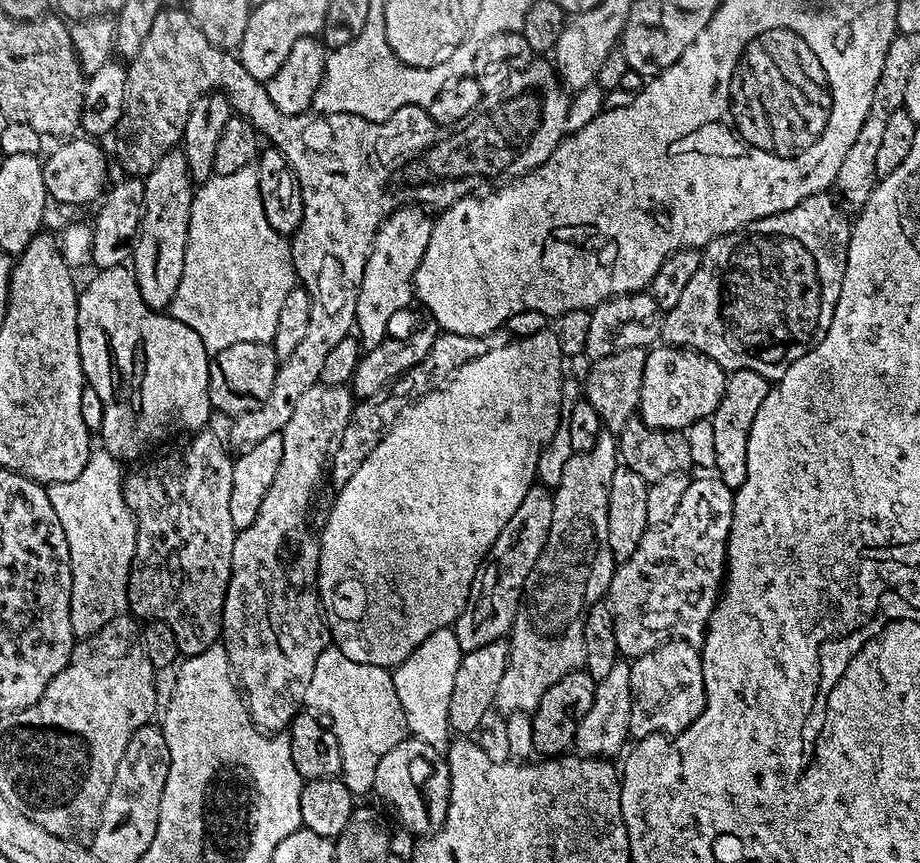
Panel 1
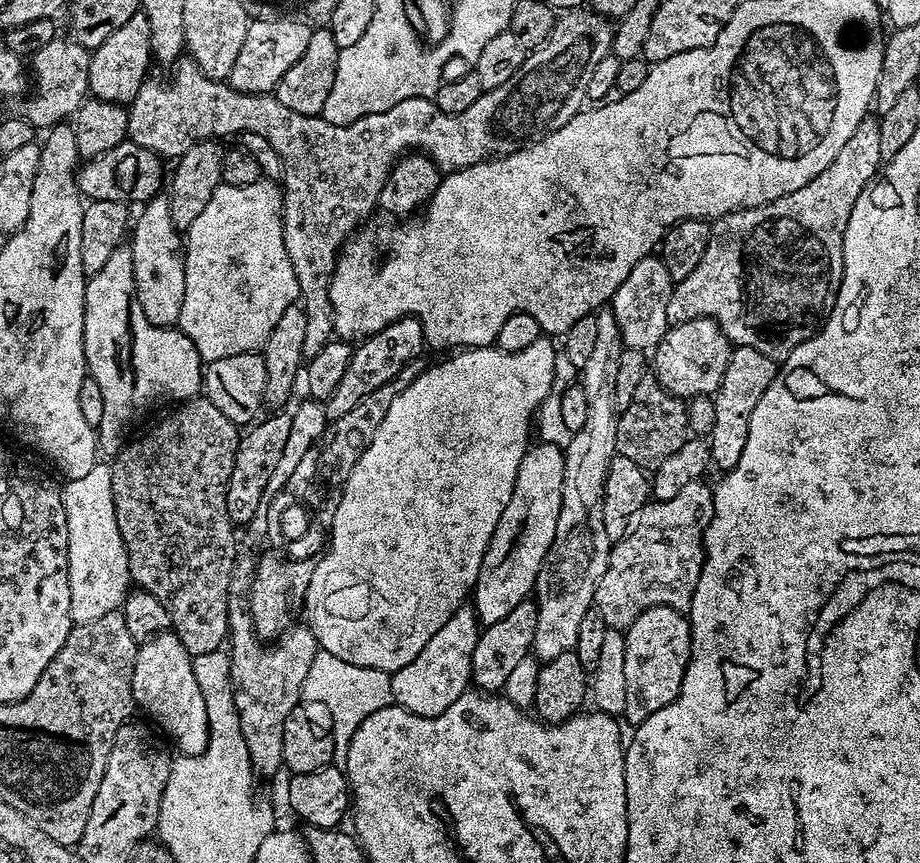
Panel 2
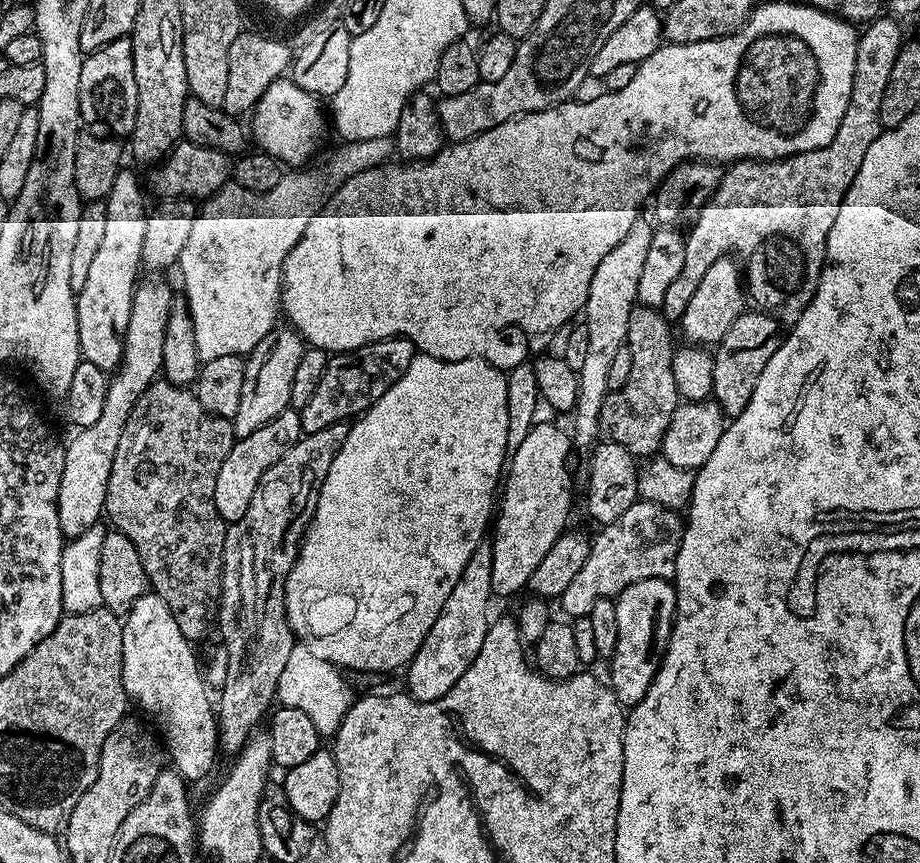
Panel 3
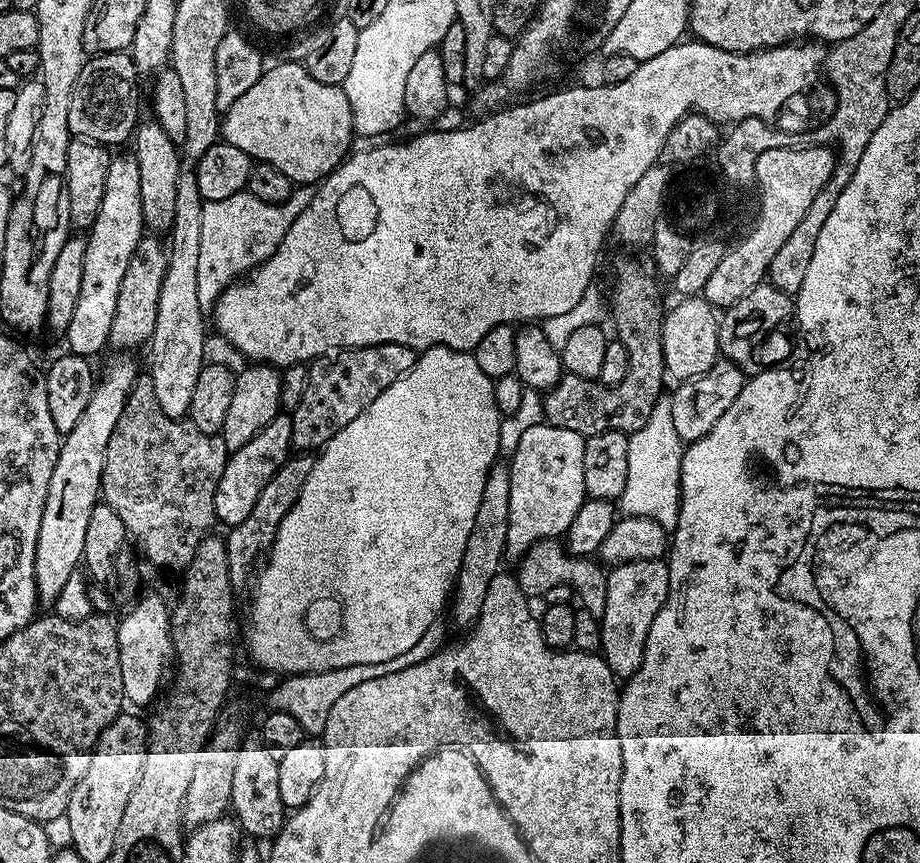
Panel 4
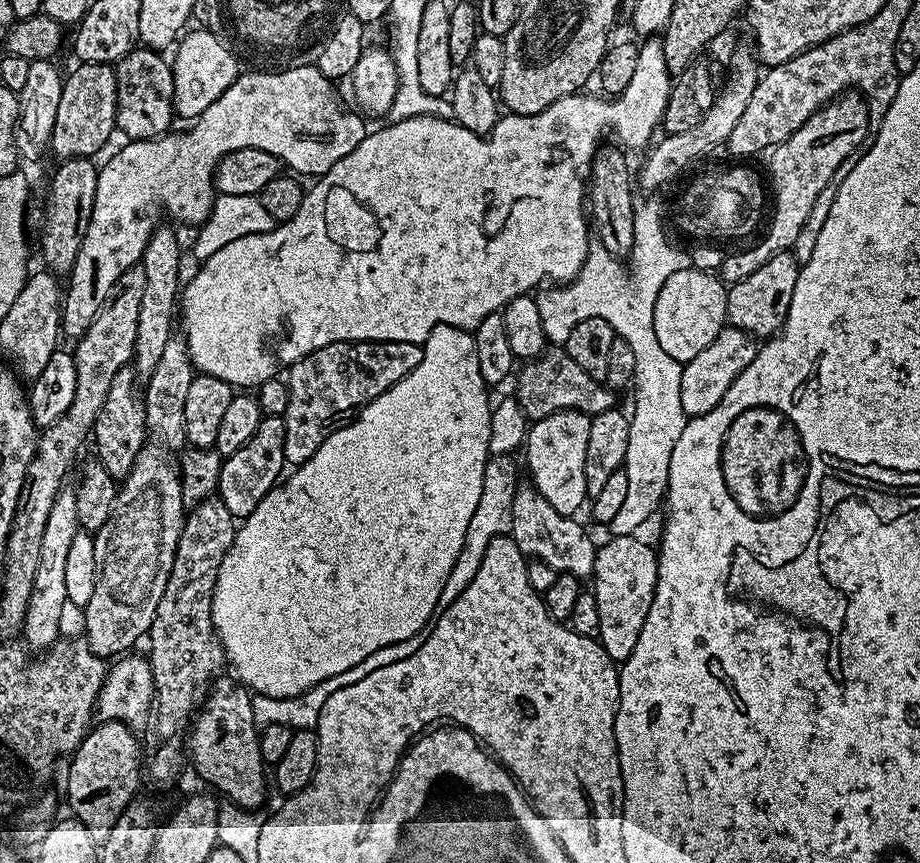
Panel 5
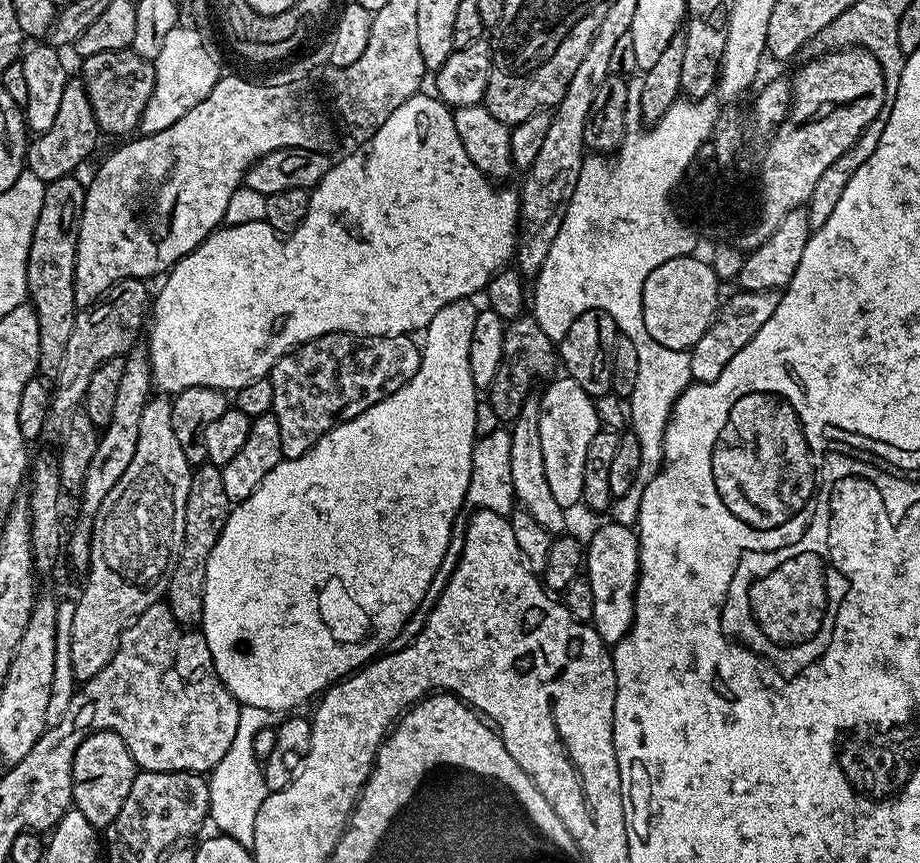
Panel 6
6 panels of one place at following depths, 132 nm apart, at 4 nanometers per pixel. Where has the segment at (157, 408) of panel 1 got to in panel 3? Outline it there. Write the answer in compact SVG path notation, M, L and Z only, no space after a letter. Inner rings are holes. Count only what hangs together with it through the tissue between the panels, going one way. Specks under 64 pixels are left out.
M128 170L119 172L104 205L106 231L102 233L100 248L94 253L86 286L82 286L77 295L76 313L81 357L94 362L94 366L98 366L103 372L111 373L119 366L124 353L124 335L130 322L132 294L142 272L140 259L142 237L146 231L146 207L144 208L144 196L140 193L140 184L134 173Z

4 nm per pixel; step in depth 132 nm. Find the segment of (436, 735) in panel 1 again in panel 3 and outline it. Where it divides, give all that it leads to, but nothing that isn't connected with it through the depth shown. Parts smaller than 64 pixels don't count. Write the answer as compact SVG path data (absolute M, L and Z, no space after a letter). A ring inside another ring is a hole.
M482 541L470 556L462 575L450 597L442 608L442 614L434 622L434 626L423 639L422 646L416 651L406 668L407 693L417 701L436 701L458 682L458 678L466 672L470 662L477 657L488 633L492 618L490 614L490 598L493 599L493 582L491 567L493 566L493 550L489 541Z

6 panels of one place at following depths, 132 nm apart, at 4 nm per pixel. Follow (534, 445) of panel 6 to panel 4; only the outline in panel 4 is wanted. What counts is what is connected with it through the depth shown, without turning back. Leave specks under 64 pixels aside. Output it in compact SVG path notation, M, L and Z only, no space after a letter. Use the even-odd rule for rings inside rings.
M559 539L539 540L532 544L517 563L515 571L517 584L525 596L535 600L543 598L550 588L566 585L582 600L581 609L596 617L603 616L606 606L606 582L608 581L605 569L591 557L573 557L567 547Z

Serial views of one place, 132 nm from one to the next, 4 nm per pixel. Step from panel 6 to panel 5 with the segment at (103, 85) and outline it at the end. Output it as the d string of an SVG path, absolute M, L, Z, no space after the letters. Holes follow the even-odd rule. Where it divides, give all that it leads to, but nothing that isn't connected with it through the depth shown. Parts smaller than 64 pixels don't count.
M137 46L132 49L130 54L126 54L117 60L114 67L116 70L116 126L119 135L124 135L128 140L157 140L159 136L165 135L173 127L172 120L174 121L174 74L172 73L171 63L167 59L163 60L159 51L143 46Z

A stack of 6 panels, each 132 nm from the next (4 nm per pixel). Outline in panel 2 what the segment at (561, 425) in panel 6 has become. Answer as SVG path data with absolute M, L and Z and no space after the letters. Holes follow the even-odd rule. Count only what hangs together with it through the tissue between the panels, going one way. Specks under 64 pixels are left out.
M545 442L533 443L524 453L518 466L518 478L514 478L514 494L510 494L510 502L506 502L506 510L502 510L502 518L498 518L498 526L494 530L494 538L490 538L490 546L486 546L486 554L482 558L482 570L478 570L476 586L470 593L470 604L475 609L481 625L487 626L506 618L518 602L529 599L533 595L538 578L538 570L550 550L558 530L558 510L562 510L562 486L564 485L564 448Z

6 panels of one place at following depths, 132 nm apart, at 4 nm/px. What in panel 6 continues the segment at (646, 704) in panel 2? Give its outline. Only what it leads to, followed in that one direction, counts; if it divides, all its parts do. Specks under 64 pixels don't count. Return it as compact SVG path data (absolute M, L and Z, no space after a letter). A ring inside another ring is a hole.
M607 522L586 540L586 575L594 590L594 614L591 625L598 638L614 646L634 622L636 583L640 577L640 538L629 525Z

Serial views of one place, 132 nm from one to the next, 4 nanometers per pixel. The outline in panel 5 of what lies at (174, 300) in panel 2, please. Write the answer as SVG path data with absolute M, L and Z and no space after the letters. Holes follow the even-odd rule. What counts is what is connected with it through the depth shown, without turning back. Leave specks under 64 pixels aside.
M72 486L61 488L58 498L54 498L54 510L50 510L50 518L46 521L46 530L42 534L42 555L38 558L38 574L34 574L34 590L30 590L30 606L26 606L26 618L22 629L22 640L29 649L47 650L61 639L58 630L62 606L70 599L68 592L68 559L72 556L72 543L76 540L76 532L81 531L76 509L76 489Z

